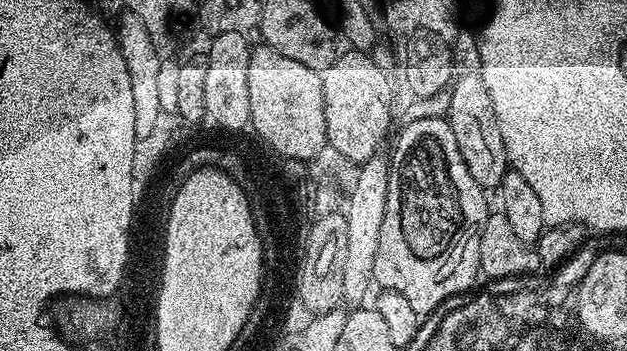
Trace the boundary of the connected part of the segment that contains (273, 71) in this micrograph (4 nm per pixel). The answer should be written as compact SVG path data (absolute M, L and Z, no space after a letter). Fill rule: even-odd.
M261 43L250 52L247 69L247 88L252 93L253 117L256 117L256 128L268 137L273 145L286 155L296 157L311 156L317 152L319 145L325 140L325 116L323 115L323 83L321 73L311 67L303 67L303 63L295 63L295 59L287 59L287 55L279 55L279 51L270 49Z

